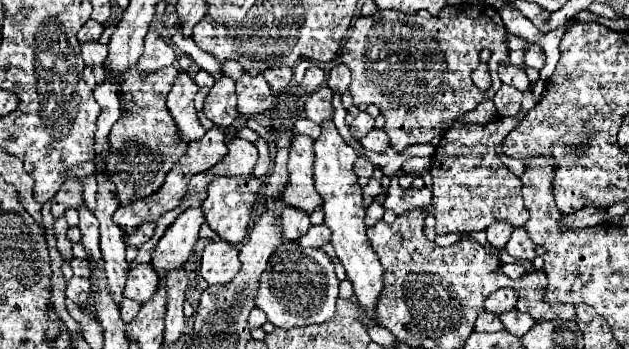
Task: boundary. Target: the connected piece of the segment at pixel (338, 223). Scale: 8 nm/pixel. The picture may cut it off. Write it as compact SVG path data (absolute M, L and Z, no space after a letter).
M324 122L322 124L322 134L314 142L314 182L316 190L322 196L324 204L324 224L332 232L332 246L336 248L338 260L346 270L348 280L354 286L354 298L358 306L374 320L378 322L376 316L376 302L384 290L384 268L374 254L370 240L366 236L366 226L364 226L364 206L362 206L362 188L358 186L358 176L354 174L352 166L356 162L356 152L350 144L344 142L344 138L338 134L334 122Z

